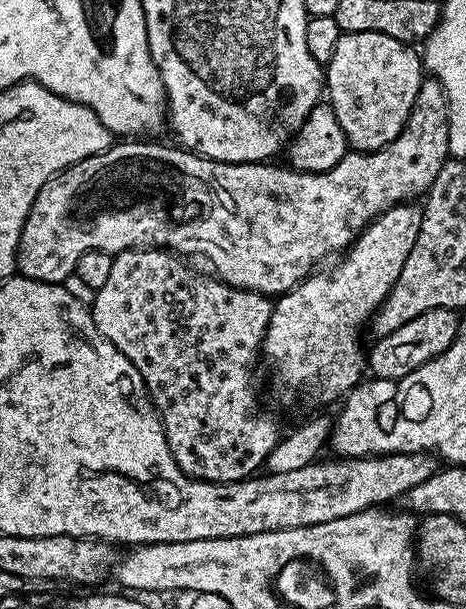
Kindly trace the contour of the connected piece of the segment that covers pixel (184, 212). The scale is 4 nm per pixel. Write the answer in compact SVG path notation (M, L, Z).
M424 78L421 89L417 93L417 101L413 101L413 109L409 113L407 124L404 125L403 132L397 138L389 141L389 145L376 151L348 150L347 154L341 157L339 164L328 171L296 171L287 165L274 167L276 164L271 161L266 163L226 163L225 161L207 159L204 155L196 155L195 152L188 151L178 145L162 147L159 143L139 142L143 141L116 142L108 151L102 151L93 157L85 157L85 161L77 161L72 167L66 167L60 175L49 180L39 190L19 238L17 271L22 278L36 279L42 283L62 284L64 279L68 279L75 273L75 266L81 253L89 253L90 251L118 253L120 251L134 251L141 247L158 247L176 252L183 257L207 255L208 261L211 262L212 268L210 267L210 270L231 287L256 291L268 297L283 295L316 270L324 262L322 259L326 255L332 254L331 256L334 256L350 247L352 241L369 226L376 215L385 213L389 208L395 207L399 203L410 203L426 196L433 181L437 181L437 173L441 173L441 165L445 165L449 158L449 101L439 79Z

